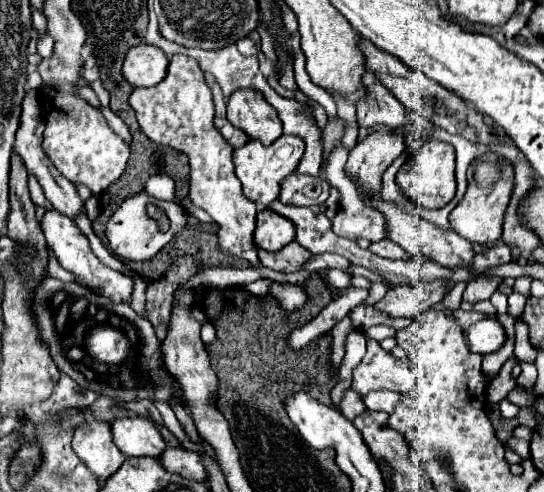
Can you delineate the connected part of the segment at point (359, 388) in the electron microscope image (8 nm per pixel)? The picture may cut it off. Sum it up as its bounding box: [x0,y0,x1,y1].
[350,338,418,398]

